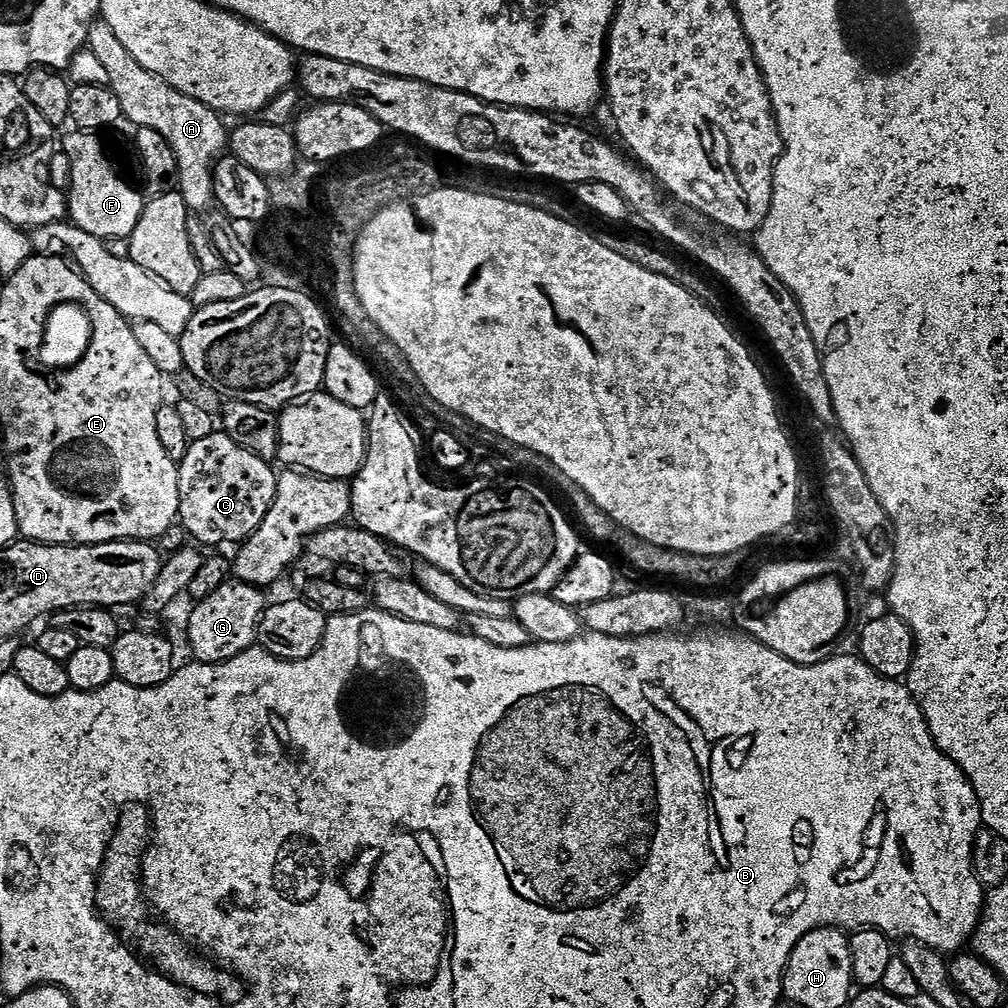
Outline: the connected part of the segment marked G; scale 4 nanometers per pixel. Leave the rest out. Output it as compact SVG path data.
M239 582L224 583L205 600L199 601L197 607L188 616L188 644L197 661L205 664L218 664L221 660L232 660L235 656L243 656L257 643L256 628L260 625L260 616L266 607L265 593L259 588Z

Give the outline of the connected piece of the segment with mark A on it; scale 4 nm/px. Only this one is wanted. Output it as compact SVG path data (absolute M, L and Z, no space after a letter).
M103 22L93 23L88 30L87 51L102 62L108 75L107 87L121 104L123 119L136 128L153 128L170 142L176 155L178 191L193 213L200 212L214 200L214 162L225 155L230 144L230 132L219 115L208 105L172 88L161 76L146 71L118 42L114 30Z

